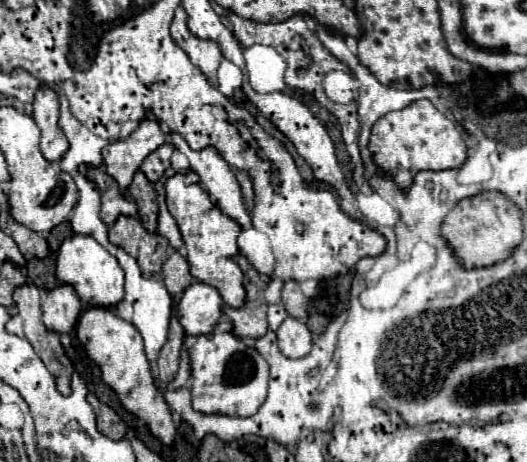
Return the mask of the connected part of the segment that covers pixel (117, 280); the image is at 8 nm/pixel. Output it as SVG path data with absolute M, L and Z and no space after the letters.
M75 234L61 244L55 276L61 284L71 284L77 296L89 306L115 306L123 300L123 270L119 262L91 236Z

